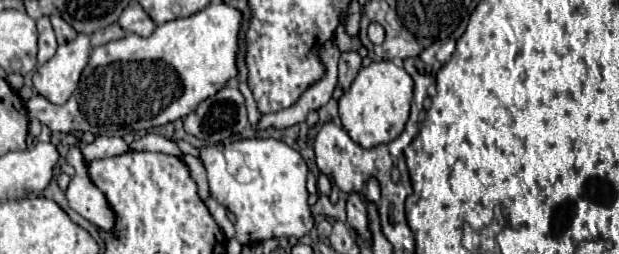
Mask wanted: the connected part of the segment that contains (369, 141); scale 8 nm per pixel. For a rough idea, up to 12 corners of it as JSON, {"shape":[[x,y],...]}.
{"shape":[[371,62],[339,100],[361,148],[395,140],[409,118],[411,76]]}

